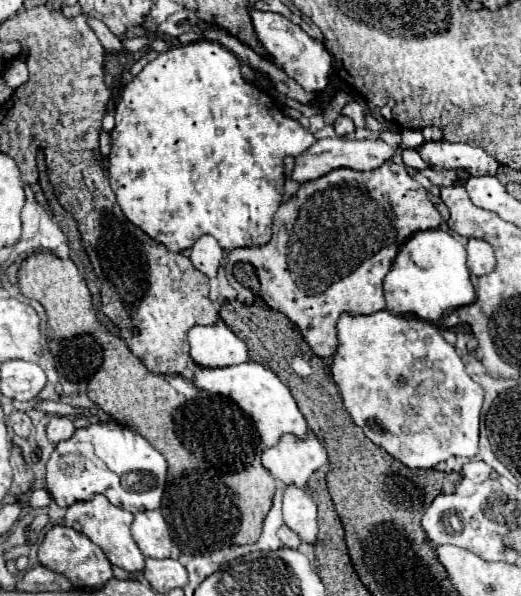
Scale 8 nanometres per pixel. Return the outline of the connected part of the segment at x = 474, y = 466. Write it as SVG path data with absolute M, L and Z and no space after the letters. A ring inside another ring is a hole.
M471 460L471 462L467 462L467 464L463 466L463 476L471 478L473 482L483 482L483 480L489 478L491 470L493 470L493 468L491 468L489 464L485 464L485 462L481 462L481 460Z

